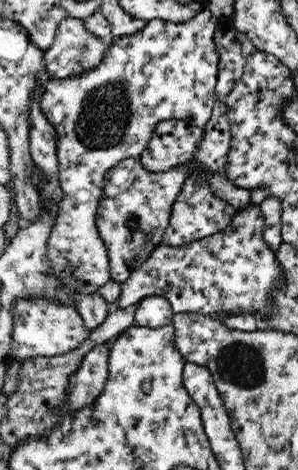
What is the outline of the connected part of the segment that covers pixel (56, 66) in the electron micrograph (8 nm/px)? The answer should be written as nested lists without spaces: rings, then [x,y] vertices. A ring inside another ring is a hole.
[[[66,17],[57,27],[54,43],[43,54],[43,62],[50,79],[68,79],[78,77],[94,67],[98,67],[104,59],[104,53],[108,51],[108,42],[95,37],[85,28],[83,18]]]

